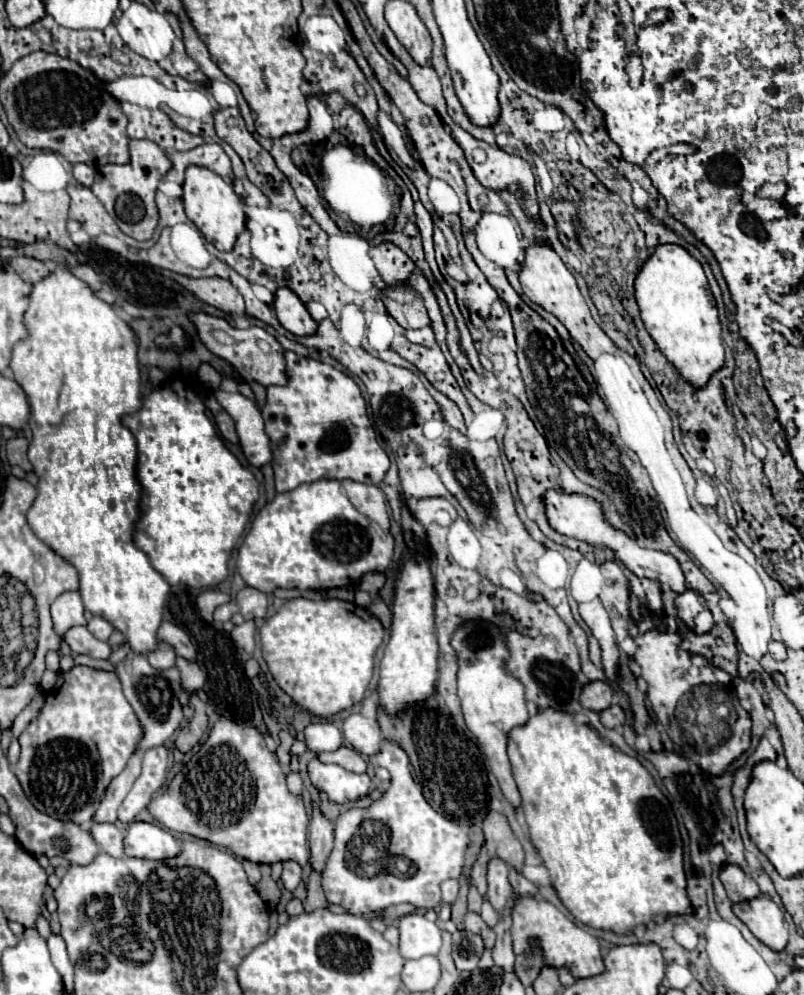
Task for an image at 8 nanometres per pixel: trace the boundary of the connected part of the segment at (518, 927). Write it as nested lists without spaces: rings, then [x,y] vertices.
[[[532,897],[520,899],[512,911],[512,937],[514,953],[522,953],[534,941],[534,937],[538,937],[546,963],[550,967],[568,967],[576,979],[592,977],[600,973],[600,969],[604,969],[598,939],[572,923],[560,909],[556,909],[548,901],[534,901]]]

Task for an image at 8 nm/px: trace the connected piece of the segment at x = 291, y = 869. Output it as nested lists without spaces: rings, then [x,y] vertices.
[[[284,861],[284,873],[282,873],[282,885],[288,891],[294,891],[302,879],[302,867],[296,861]]]

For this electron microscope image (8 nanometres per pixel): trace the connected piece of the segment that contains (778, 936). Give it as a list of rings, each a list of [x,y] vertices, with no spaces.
[[[760,895],[752,901],[734,903],[736,917],[746,923],[746,927],[768,945],[772,951],[782,951],[788,943],[788,927],[780,907],[766,895]]]

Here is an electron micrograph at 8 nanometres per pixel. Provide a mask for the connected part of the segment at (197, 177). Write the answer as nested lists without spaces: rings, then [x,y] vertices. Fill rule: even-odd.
[[[188,167],[184,181],[184,211],[188,219],[204,233],[204,237],[220,251],[232,251],[236,237],[246,229],[244,201],[234,193],[232,185],[226,183],[220,175],[204,167]]]

